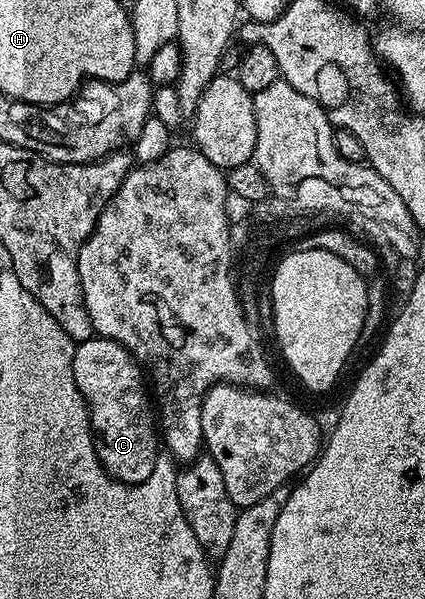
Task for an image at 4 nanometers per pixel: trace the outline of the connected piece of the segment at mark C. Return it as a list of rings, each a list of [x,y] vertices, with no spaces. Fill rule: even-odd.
[[[94,336],[76,343],[73,348],[73,371],[75,384],[89,407],[89,429],[93,431],[93,443],[103,468],[112,478],[129,486],[138,486],[147,481],[159,457],[159,426],[155,421],[155,410],[147,393],[147,378],[142,367],[123,344],[110,338]]]

